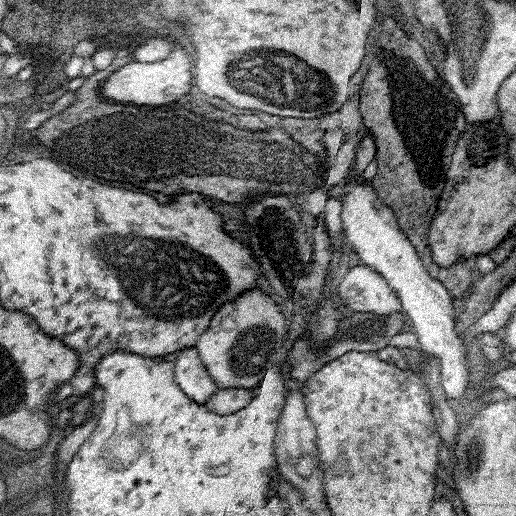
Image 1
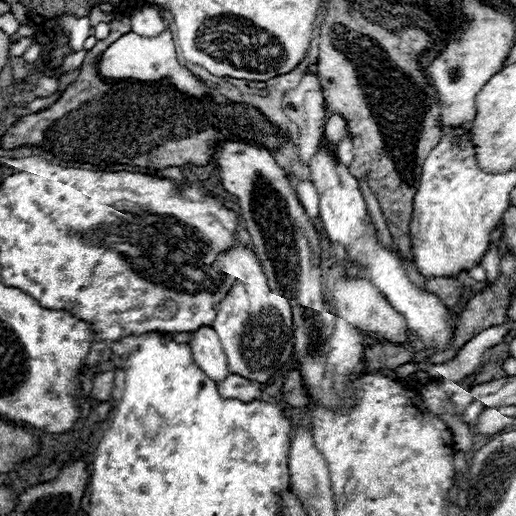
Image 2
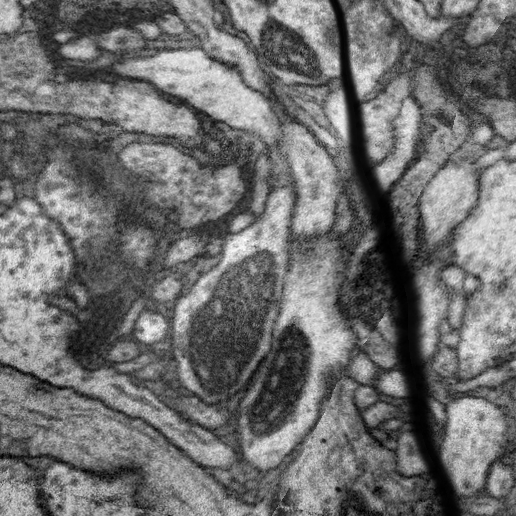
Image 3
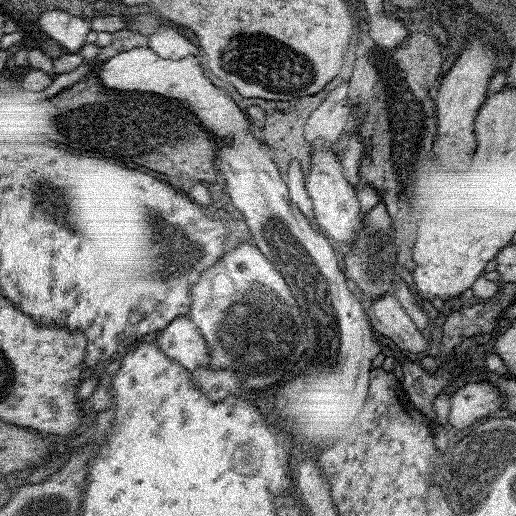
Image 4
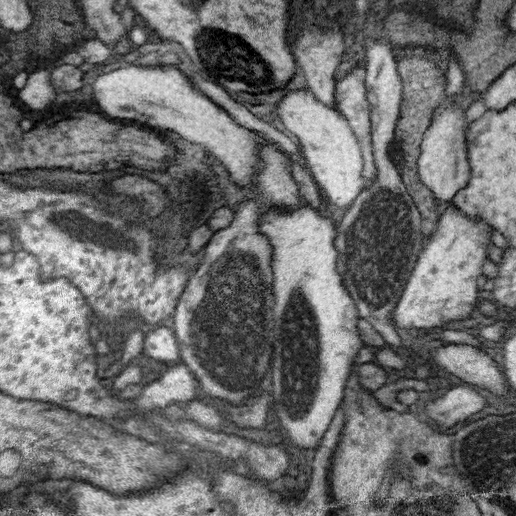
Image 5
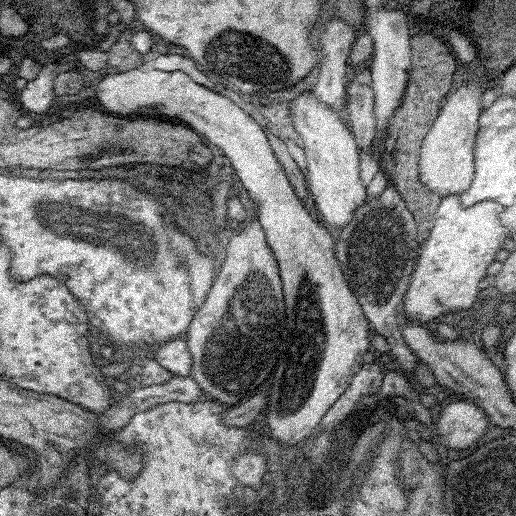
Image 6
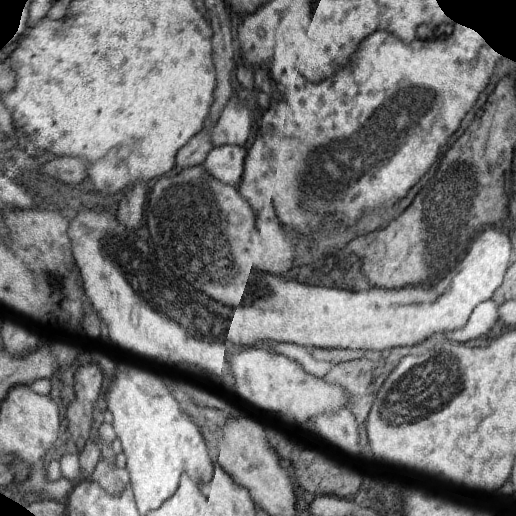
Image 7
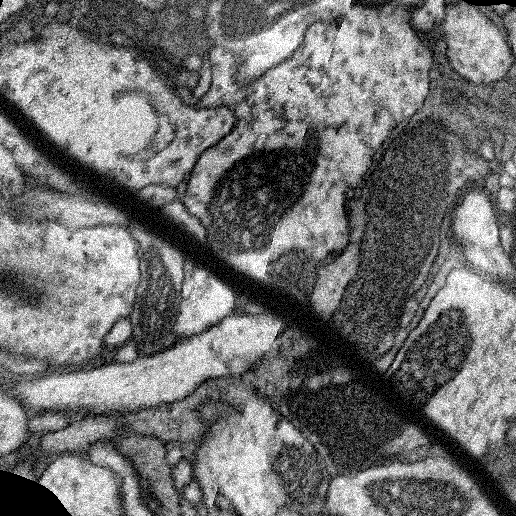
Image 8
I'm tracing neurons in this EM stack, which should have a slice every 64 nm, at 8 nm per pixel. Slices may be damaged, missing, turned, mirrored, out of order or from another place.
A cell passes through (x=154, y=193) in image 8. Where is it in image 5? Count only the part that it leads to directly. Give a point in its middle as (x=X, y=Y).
(x=163, y=345)

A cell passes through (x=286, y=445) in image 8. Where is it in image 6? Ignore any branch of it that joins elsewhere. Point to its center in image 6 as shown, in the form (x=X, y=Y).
(x=453, y=260)

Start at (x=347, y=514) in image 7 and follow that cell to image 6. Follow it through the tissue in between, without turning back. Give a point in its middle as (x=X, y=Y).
(x=464, y=50)

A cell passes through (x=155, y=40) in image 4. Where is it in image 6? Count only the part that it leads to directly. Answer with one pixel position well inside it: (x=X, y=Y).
(x=172, y=62)

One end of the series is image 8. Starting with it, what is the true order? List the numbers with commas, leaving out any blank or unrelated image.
8, 1, 2, 4, 7, 6, 5, 3

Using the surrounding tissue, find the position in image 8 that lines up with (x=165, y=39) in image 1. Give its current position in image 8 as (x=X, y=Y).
(x=514, y=257)

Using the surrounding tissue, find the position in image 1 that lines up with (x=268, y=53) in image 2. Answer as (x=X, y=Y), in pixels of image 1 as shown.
(x=307, y=90)

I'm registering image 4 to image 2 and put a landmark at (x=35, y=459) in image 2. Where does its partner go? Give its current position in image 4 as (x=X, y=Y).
(x=28, y=461)

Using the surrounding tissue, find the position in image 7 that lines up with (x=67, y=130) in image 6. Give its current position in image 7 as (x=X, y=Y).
(x=491, y=175)

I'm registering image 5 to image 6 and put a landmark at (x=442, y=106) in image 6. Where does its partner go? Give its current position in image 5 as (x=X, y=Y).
(x=435, y=109)

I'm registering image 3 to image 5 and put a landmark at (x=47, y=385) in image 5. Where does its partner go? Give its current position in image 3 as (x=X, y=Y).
(x=29, y=358)

